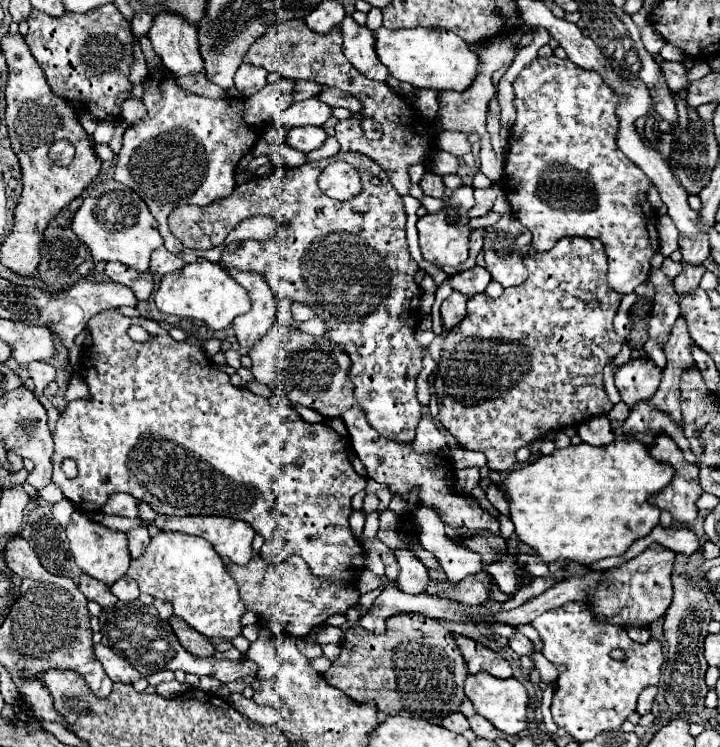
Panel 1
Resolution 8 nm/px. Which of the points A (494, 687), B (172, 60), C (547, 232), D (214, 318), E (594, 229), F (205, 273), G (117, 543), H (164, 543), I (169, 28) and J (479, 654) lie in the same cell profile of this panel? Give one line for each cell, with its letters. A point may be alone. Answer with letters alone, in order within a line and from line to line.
A
B I
C E
D F
G
H
J

